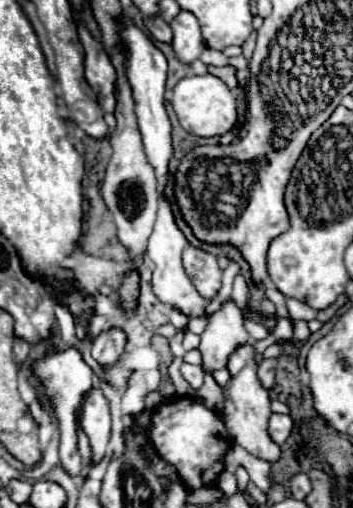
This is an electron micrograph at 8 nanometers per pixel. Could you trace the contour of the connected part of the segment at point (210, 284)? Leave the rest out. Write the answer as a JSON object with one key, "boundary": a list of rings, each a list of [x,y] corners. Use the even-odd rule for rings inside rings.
{"boundary":[[[188,245],[182,253],[182,261],[184,261],[184,271],[190,277],[196,291],[204,299],[212,299],[222,283],[222,269],[218,267],[216,257],[194,245]]]}

